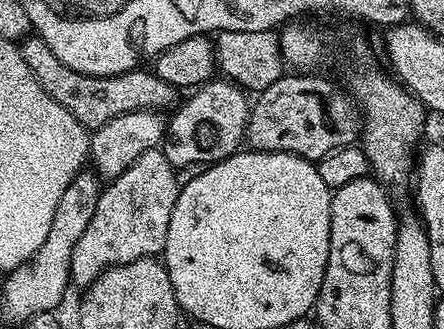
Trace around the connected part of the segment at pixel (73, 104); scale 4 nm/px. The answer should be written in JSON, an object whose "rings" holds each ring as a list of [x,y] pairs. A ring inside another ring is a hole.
{"rings":[[[38,35],[24,37],[19,50],[21,59],[25,59],[29,71],[33,71],[33,79],[37,79],[37,83],[45,87],[47,94],[57,99],[57,103],[61,103],[61,107],[65,107],[65,111],[69,111],[69,115],[73,115],[73,119],[77,119],[77,123],[81,123],[89,131],[99,129],[109,120],[127,112],[164,111],[163,109],[170,110],[176,104],[177,90],[150,68],[131,69],[128,73],[112,77],[85,75],[81,71],[65,67],[65,63],[61,63],[57,55],[49,51],[49,43],[42,41]]]}

